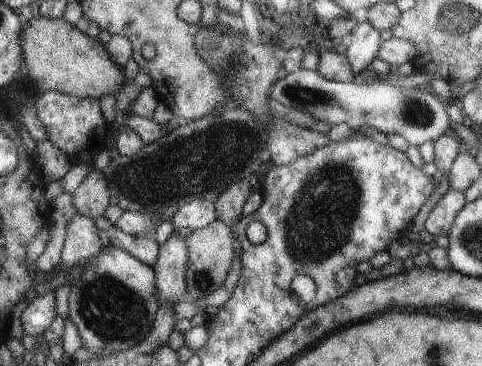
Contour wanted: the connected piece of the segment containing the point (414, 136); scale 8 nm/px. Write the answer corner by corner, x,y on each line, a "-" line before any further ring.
297,68
287,72
282,79
276,79
269,87
267,97
296,111
312,115
317,122
322,121
330,127
345,123
356,131
365,126
385,135
400,135
408,145
416,147
426,139
438,139
450,127
446,101
422,87
394,87
384,77
373,83
359,79
336,82
322,77
316,70

